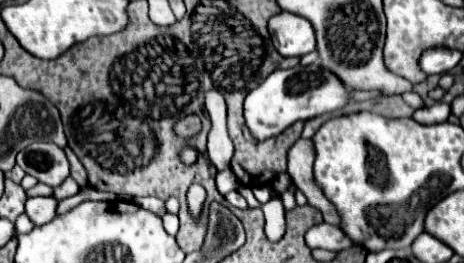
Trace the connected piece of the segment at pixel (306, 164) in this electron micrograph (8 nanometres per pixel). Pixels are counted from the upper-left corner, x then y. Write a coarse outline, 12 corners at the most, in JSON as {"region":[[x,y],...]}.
{"region":[[300,138],[288,152],[288,174],[308,198],[320,208],[324,222],[340,224],[334,206],[314,184],[314,144]]}

